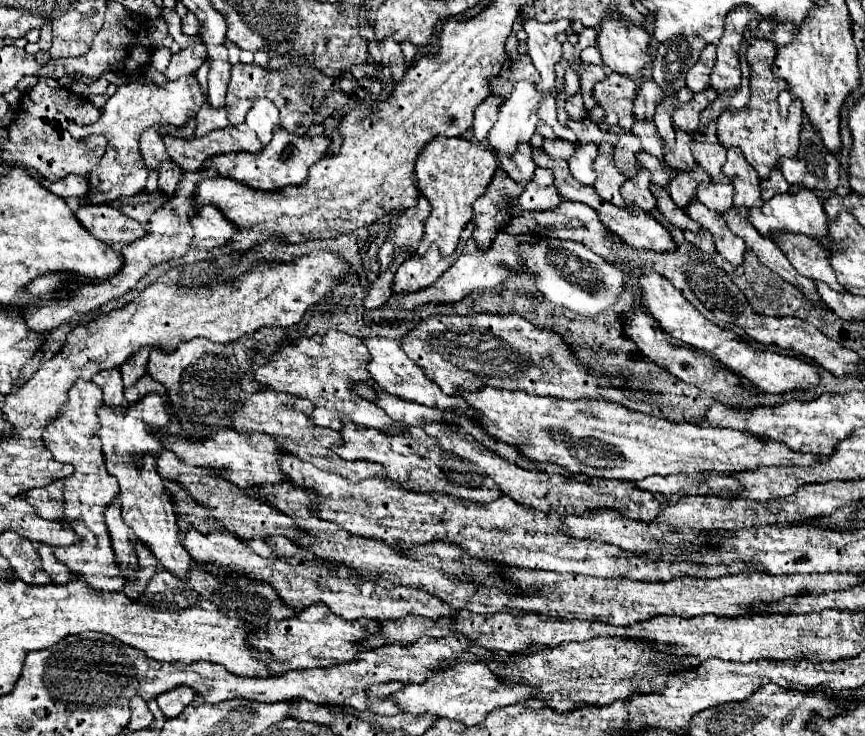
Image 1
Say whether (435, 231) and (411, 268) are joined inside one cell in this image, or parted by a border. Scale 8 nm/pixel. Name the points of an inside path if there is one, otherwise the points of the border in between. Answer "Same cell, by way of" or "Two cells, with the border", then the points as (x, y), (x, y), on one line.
Two cells, with the border (416, 255), (423, 257), (428, 252), (428, 249), (433, 244), (436, 244), (442, 257), (449, 257), (456, 250), (463, 230)

